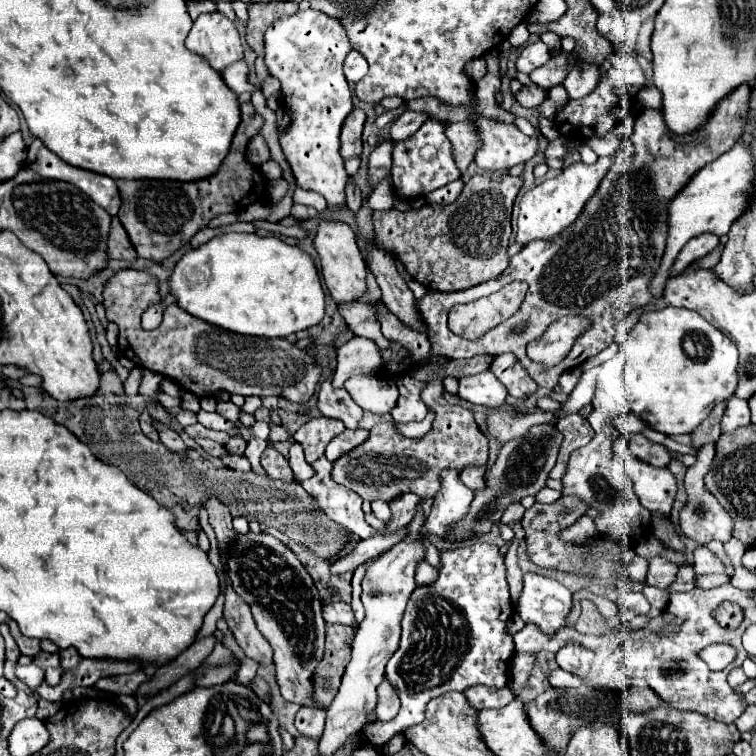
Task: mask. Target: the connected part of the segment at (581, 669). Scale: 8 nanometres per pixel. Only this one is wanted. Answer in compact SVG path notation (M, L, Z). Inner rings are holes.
M567 642L559 652L557 652L557 664L563 670L575 672L577 676L587 676L591 670L593 662L593 650L577 644L577 642Z

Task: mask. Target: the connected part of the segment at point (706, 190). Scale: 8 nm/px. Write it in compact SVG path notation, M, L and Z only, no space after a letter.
M735 144L729 152L725 152L719 160L703 166L685 186L679 194L675 194L675 198L671 198L671 202L667 202L667 226L669 226L669 244L665 246L665 254L661 258L661 266L655 272L649 290L651 290L651 302L655 304L659 294L663 292L663 284L669 278L669 270L677 258L677 254L681 252L681 248L699 234L705 232L713 232L717 236L723 236L729 232L733 220L737 216L741 216L743 208L747 206L747 192L751 192L751 178L755 174L755 164L751 160L751 152L747 150L745 144Z

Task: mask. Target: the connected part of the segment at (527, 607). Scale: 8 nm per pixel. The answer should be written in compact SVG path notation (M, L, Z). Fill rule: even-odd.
M535 572L523 574L523 594L517 600L517 614L521 616L523 622L537 624L543 632L553 634L565 626L565 616L569 614L569 610L571 610L571 592L563 584Z

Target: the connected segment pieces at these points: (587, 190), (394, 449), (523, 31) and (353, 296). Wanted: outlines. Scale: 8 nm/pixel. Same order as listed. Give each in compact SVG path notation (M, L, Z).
M609 156L599 158L591 166L587 166L583 162L575 162L575 164L567 166L557 178L545 180L541 184L537 184L533 190L529 190L519 202L517 236L515 236L517 244L525 246L531 240L549 240L549 238L561 234L567 226L571 226L579 218L579 214L583 212L587 200L591 200L591 196L597 192L611 162L613 160Z
M431 380L421 392L423 402L435 412L431 430L423 438L405 438L393 430L393 424L381 422L371 430L367 442L341 456L333 464L333 480L357 492L363 500L393 500L403 492L413 492L421 498L435 496L441 488L439 472L443 470L463 470L467 466L487 464L487 438L479 432L473 414L459 406L447 402L443 396L441 380Z
M519 24L519 26L515 26L515 30L511 30L511 34L509 34L507 40L509 40L515 48L519 48L519 46L523 46L523 44L527 42L527 38L529 38L527 26L525 26L525 24Z
M321 220L317 224L317 232L313 238L313 246L321 260L321 274L325 280L325 286L329 288L333 300L339 302L353 302L357 300L365 290L365 260L361 256L361 250L357 248L353 230L345 222L337 220Z

